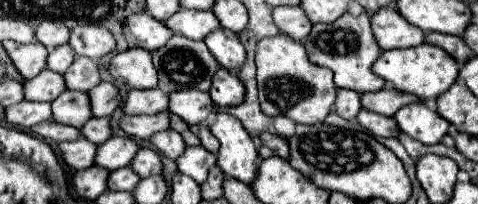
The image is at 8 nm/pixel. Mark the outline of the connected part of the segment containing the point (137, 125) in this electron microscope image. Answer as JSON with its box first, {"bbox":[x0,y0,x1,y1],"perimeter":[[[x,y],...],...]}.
{"bbox":[120,110,170,138],"perimeter":[[[166,110],[152,116],[124,116],[120,126],[132,138],[150,138],[154,132],[170,128],[170,112]]]}

